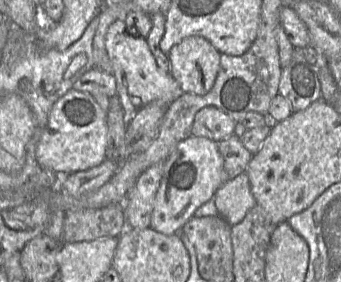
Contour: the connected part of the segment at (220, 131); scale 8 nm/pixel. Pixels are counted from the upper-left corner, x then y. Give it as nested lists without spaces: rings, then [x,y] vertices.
[[[206,106],[196,113],[191,136],[220,142],[235,133],[235,125],[236,121],[224,111],[215,106]]]

